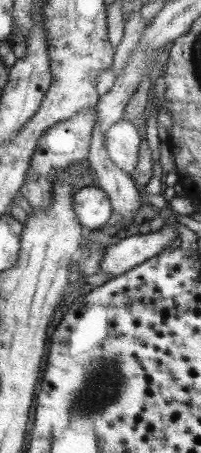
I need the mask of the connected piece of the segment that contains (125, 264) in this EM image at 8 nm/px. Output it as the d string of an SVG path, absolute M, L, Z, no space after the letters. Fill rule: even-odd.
M165 223L159 230L121 238L109 246L99 262L99 271L108 278L123 274L130 268L145 262L149 257L177 244L179 234L173 225Z

